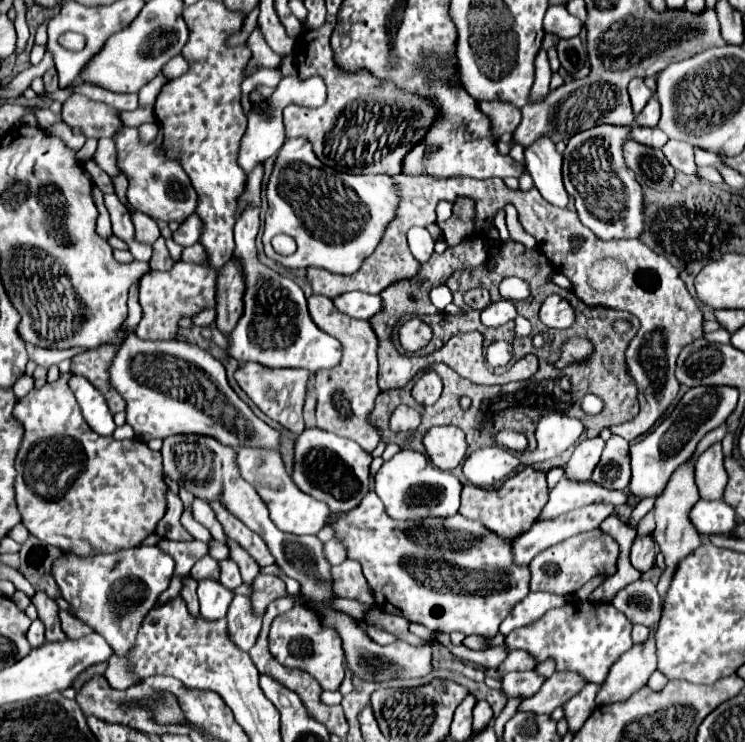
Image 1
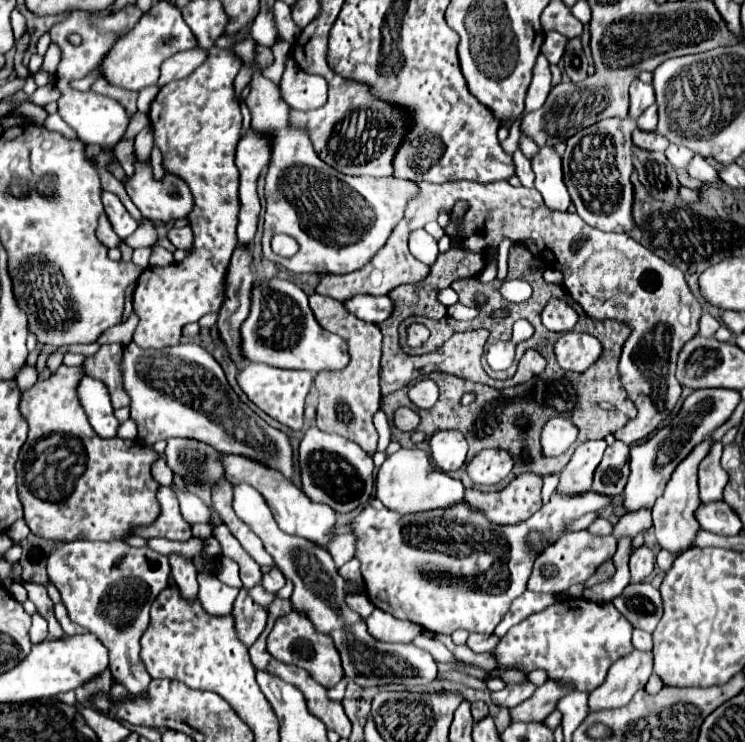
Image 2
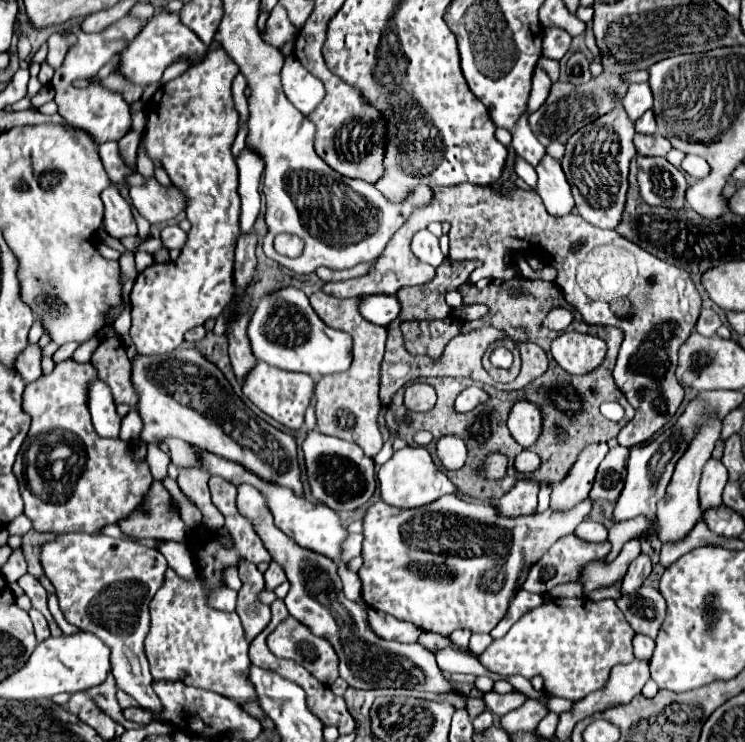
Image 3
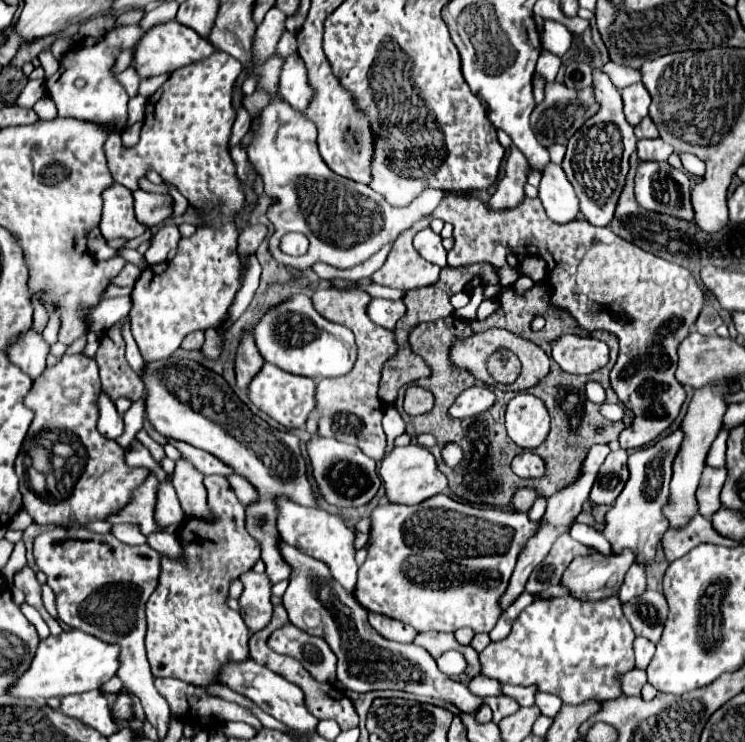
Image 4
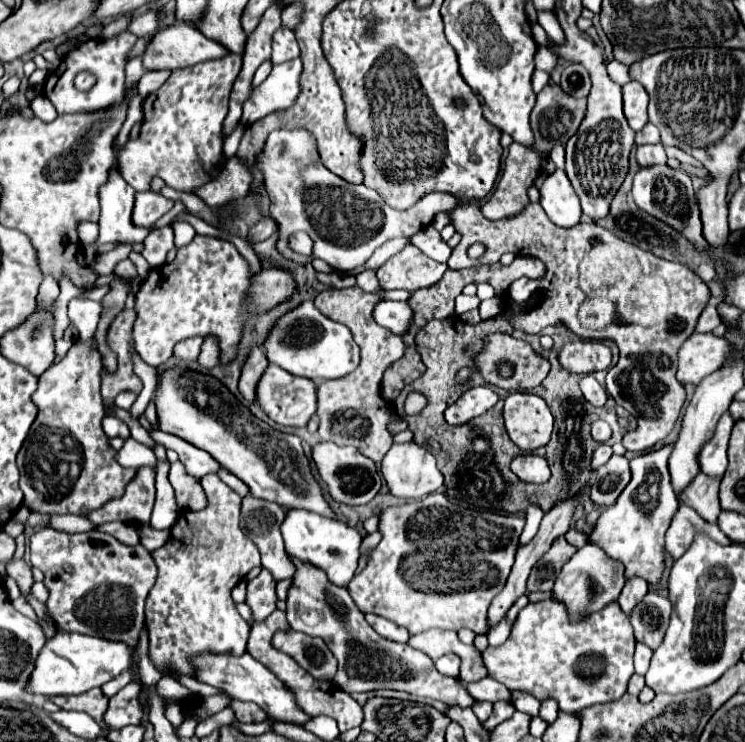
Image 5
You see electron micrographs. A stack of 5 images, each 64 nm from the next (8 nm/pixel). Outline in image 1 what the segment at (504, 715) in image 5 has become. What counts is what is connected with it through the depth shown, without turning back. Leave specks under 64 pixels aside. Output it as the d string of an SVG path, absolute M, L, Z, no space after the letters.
M534 670L528 672L510 672L502 678L502 694L506 698L530 698L534 692L538 692L540 684L544 682L542 676L538 676Z

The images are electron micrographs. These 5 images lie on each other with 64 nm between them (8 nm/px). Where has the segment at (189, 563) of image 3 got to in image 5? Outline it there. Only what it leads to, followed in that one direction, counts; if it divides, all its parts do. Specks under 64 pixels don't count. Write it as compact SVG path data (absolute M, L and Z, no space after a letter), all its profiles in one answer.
M138 524L138 534L140 534L140 544L150 552L166 544L166 536L170 536L168 530L156 530L150 524Z

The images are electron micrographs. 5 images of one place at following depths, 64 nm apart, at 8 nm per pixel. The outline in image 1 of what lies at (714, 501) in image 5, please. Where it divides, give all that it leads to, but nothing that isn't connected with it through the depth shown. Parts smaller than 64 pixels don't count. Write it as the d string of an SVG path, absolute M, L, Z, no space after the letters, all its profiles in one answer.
M716 442L704 454L700 454L696 462L696 484L704 500L722 500L728 482L728 474L722 466L722 460L722 444Z

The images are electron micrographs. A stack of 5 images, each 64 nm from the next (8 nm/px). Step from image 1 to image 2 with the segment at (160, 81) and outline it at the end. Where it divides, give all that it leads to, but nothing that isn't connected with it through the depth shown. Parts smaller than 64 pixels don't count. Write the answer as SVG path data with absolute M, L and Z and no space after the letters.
M150 86L150 88L140 90L140 96L138 96L138 112L148 114L150 104L152 104L152 100L154 100L156 94L158 94L158 86Z

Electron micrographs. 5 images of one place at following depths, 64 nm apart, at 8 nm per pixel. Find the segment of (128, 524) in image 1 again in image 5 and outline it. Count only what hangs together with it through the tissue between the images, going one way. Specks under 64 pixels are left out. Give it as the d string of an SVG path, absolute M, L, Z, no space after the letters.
M76 340L66 356L38 380L34 404L40 412L18 452L20 490L24 492L24 504L34 512L84 516L106 500L120 496L122 488L134 478L132 468L122 468L114 460L116 450L108 446L108 436L102 430L100 372L102 362L92 348L92 340Z

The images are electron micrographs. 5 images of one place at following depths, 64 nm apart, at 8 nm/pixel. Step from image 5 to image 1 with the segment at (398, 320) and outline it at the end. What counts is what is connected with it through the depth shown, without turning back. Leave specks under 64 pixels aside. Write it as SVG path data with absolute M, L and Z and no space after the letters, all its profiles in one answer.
M348 292L346 296L334 298L334 304L336 308L340 308L340 312L346 312L348 316L358 320L370 320L372 316L380 314L384 308L380 296L372 296L364 292Z

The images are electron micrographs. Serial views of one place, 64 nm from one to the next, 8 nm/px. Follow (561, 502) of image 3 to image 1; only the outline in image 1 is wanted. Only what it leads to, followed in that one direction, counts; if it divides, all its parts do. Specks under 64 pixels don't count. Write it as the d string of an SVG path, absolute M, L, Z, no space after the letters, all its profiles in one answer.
M592 438L592 440L580 442L576 446L572 458L564 466L564 476L568 480L588 482L590 476L592 476L592 470L596 468L596 464L600 460L602 450L604 450L604 440L602 438Z

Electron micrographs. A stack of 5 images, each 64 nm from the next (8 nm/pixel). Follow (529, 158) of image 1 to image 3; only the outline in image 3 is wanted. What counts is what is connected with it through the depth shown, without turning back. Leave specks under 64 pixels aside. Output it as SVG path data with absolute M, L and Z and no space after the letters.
M544 156L536 172L538 172L536 192L542 198L546 210L556 218L570 214L574 208L574 198L560 162L556 162L552 156Z

